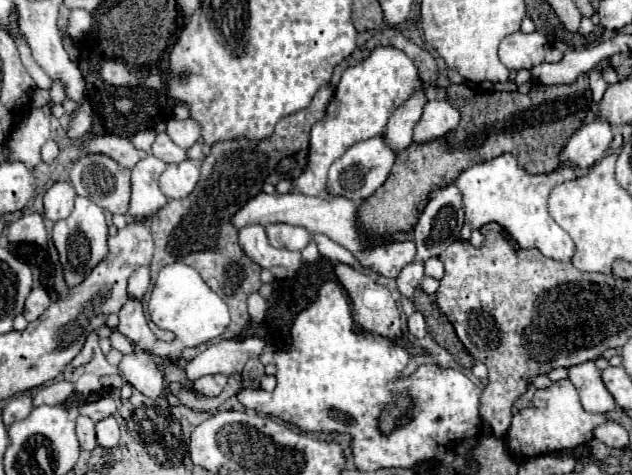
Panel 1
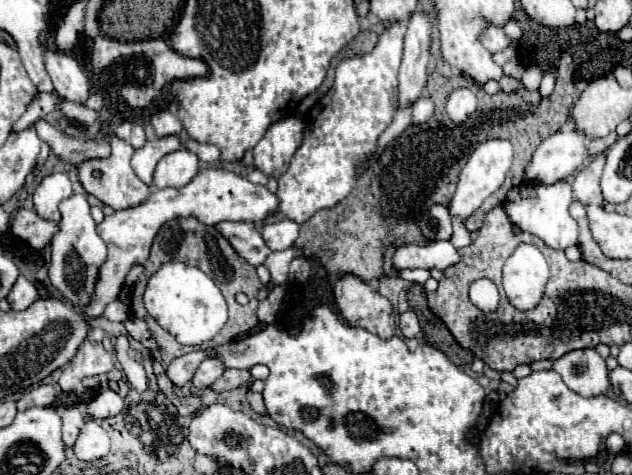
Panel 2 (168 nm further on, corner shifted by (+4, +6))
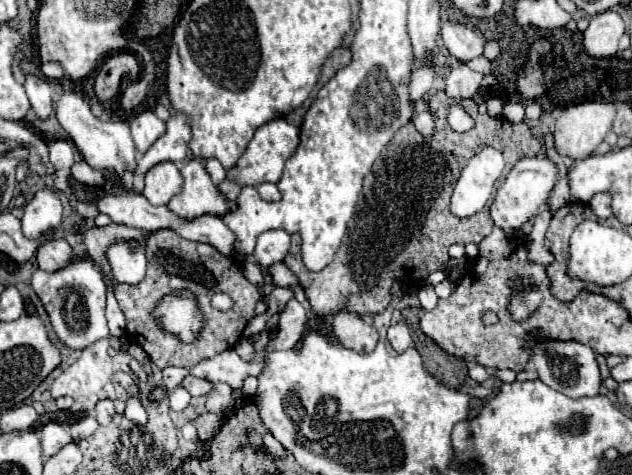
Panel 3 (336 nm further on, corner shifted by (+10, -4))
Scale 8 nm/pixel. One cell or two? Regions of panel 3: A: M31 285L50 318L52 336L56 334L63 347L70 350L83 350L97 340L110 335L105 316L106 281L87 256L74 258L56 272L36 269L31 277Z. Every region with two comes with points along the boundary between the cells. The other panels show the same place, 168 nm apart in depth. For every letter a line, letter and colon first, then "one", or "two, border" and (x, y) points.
A: one

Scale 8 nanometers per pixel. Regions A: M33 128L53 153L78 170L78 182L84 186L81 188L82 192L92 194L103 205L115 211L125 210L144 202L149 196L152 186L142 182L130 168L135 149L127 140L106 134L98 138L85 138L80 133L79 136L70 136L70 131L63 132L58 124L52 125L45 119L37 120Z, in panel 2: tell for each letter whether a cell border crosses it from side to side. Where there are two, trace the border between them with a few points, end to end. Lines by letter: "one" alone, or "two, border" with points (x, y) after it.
A: two, border (110, 136), (109, 155), (86, 159), (74, 166)

